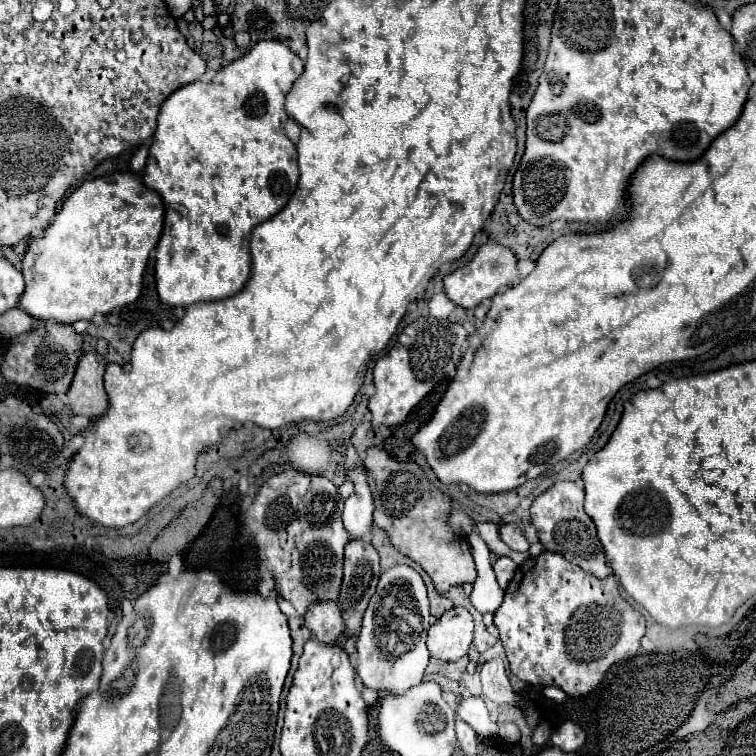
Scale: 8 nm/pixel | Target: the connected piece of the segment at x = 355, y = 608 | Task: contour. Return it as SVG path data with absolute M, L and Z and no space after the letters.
M349 539L345 545L345 577L341 585L341 595L339 595L339 605L343 609L343 619L351 635L357 633L357 627L361 627L361 615L365 613L365 607L369 599L375 593L377 581L381 577L381 567L379 567L379 553L371 545L369 539Z

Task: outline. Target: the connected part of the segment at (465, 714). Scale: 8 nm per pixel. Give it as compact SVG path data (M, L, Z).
M467 697L467 699L463 699L455 707L455 713L483 737L491 737L491 735L499 733L499 725L491 721L489 711L485 707L485 701L481 697Z

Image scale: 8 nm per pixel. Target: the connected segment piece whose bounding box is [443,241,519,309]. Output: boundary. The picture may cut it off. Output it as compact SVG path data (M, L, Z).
M485 243L479 247L477 255L473 261L453 273L449 273L443 283L445 283L445 295L455 303L465 309L475 309L483 299L491 299L495 293L499 293L503 287L513 285L519 281L519 271L517 271L517 257L515 253L501 245L501 243Z

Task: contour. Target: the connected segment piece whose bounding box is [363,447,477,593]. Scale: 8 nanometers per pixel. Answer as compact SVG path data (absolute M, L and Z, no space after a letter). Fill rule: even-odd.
M369 447L363 465L367 467L373 485L375 525L387 533L391 545L427 571L437 593L445 593L463 583L473 583L477 571L471 557L471 545L465 535L455 533L447 523L451 515L451 497L435 487L417 463L399 463L389 457L385 449Z

